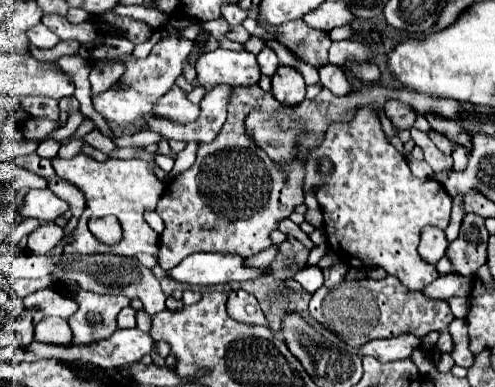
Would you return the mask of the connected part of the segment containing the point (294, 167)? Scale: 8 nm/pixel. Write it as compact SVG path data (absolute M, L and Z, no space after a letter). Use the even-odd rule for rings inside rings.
M379 84L371 88L367 86L361 90L353 90L353 94L347 94L345 98L337 98L323 88L315 100L303 100L295 108L281 106L271 92L263 94L259 86L233 88L227 104L227 122L223 124L221 132L213 142L199 146L195 164L183 174L179 174L165 188L157 204L156 212L165 223L165 230L159 236L158 264L161 264L165 270L171 270L183 258L195 252L225 250L249 258L269 248L271 232L277 228L277 224L289 218L295 206L303 204L303 180L305 180L307 154L323 142L327 126L331 122L351 120L355 114L355 106L359 102L377 102L383 108L387 98L397 98L413 106L413 110L421 116L427 112L435 112L445 118L457 120L457 110L461 110L459 102L449 98L435 98L411 90L387 90ZM253 110L267 112L267 114L281 110L295 124L303 126L305 134L297 144L301 148L295 150L293 162L285 164L287 170L283 170L277 162L273 162L245 130L245 116Z

